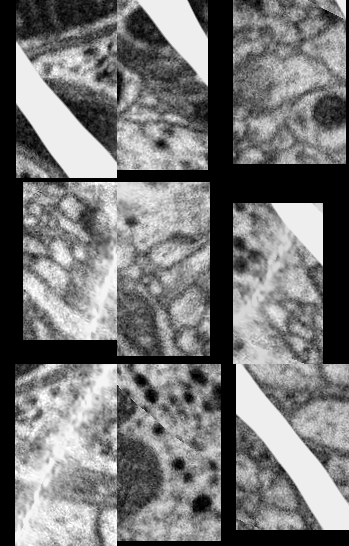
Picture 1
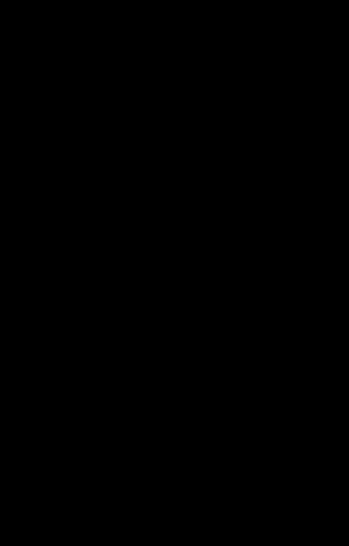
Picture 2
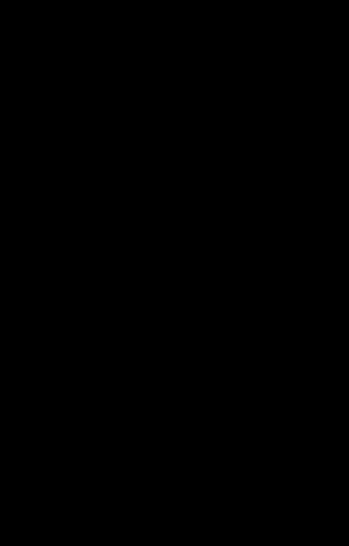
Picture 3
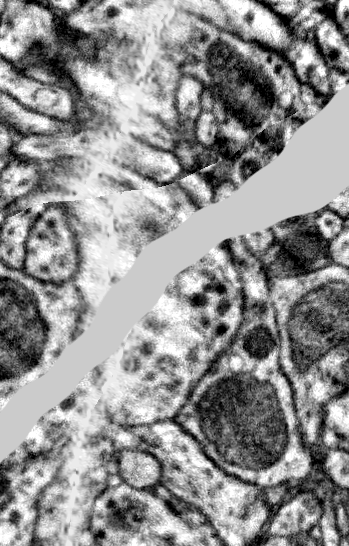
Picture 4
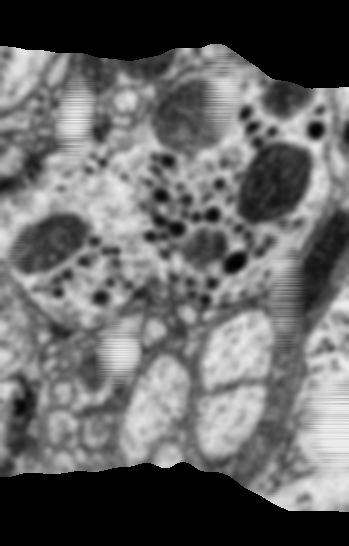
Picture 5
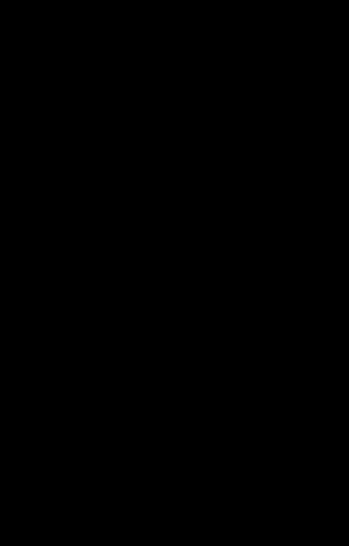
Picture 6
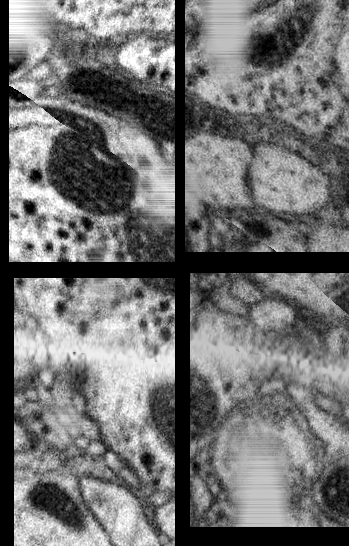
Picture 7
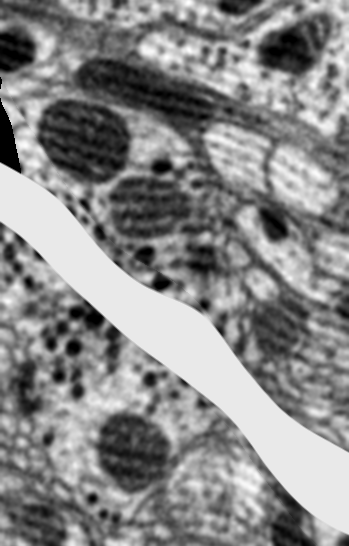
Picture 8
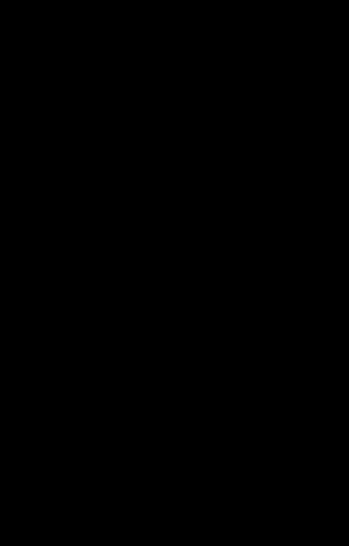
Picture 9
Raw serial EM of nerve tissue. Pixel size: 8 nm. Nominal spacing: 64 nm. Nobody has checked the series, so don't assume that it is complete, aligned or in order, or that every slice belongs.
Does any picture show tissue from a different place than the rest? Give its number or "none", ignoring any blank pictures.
4

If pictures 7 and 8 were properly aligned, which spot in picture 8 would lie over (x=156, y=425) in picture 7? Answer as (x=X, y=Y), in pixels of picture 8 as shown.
(x=103, y=453)

